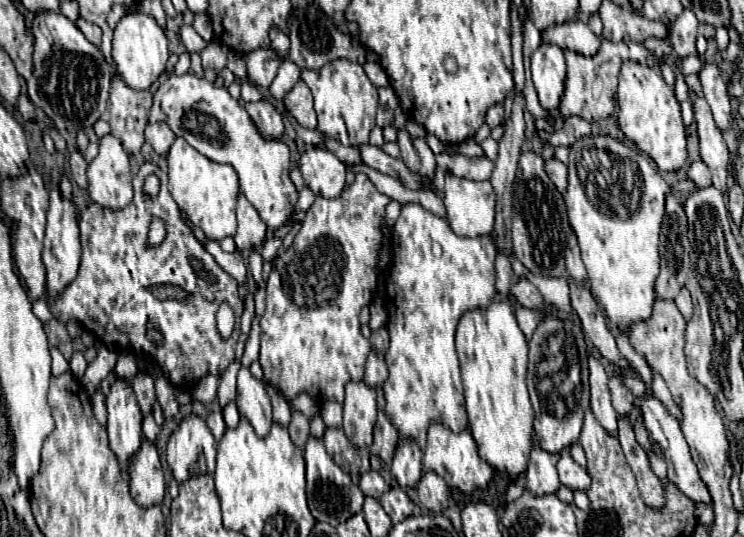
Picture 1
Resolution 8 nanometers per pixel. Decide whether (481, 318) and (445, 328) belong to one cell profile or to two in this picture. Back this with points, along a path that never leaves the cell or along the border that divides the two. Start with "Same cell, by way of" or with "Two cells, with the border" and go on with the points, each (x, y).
Two cells, with the border (465, 406), (460, 361), (456, 350), (456, 330), (460, 318), (465, 313), (468, 313), (468, 310), (484, 309), (498, 292)

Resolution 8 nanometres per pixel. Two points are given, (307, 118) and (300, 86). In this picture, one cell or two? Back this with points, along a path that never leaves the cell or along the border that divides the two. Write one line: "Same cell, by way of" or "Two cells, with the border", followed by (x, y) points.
Same cell, by way of (302, 103)

